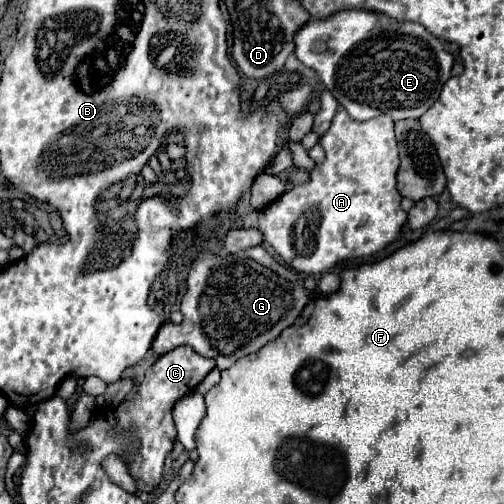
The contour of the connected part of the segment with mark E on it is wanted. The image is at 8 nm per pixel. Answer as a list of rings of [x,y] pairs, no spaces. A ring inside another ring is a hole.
[[[343,10],[343,12],[337,12],[337,14],[329,16],[329,18],[325,18],[325,20],[313,20],[313,18],[309,18],[309,22],[303,24],[303,26],[297,30],[293,42],[295,42],[295,56],[297,56],[297,60],[299,60],[301,64],[305,64],[307,68],[313,68],[313,70],[321,76],[321,80],[325,82],[325,86],[329,88],[329,92],[337,98],[337,102],[347,110],[347,114],[349,114],[353,120],[371,120],[371,118],[375,118],[375,116],[389,114],[389,116],[393,116],[393,120],[397,122],[397,120],[405,120],[405,118],[419,118],[419,116],[423,116],[423,114],[433,106],[433,102],[437,100],[437,96],[439,96],[443,84],[445,84],[445,82],[449,80],[449,76],[451,76],[449,72],[451,72],[451,66],[453,66],[453,56],[451,56],[449,52],[445,52],[441,40],[435,38],[435,36],[431,36],[421,24],[415,24],[415,22],[397,22],[397,20],[387,18],[387,16],[383,16],[383,14],[373,14],[373,12],[365,12],[365,10]],[[327,48],[333,50],[333,54],[323,54]]]

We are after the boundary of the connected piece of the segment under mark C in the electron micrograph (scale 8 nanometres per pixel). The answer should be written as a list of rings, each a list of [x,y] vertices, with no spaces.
[[[179,346],[171,352],[161,354],[155,364],[147,370],[145,380],[139,386],[139,392],[133,400],[123,402],[117,406],[117,420],[123,430],[137,430],[141,450],[137,456],[133,456],[133,462],[129,462],[129,472],[135,480],[143,480],[145,484],[159,484],[163,476],[163,464],[165,456],[173,448],[175,440],[175,426],[171,418],[173,404],[183,398],[185,394],[193,392],[193,388],[215,368],[215,362],[211,358],[203,358],[197,352],[193,352],[187,346]]]

